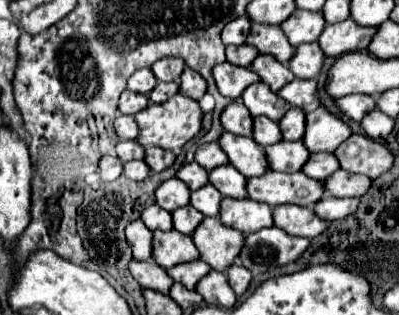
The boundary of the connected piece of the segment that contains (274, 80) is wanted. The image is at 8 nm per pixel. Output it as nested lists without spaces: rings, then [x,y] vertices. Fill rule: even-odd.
[[[259,55],[249,69],[253,69],[261,77],[261,81],[267,83],[275,93],[295,79],[295,75],[291,73],[291,69],[287,69],[287,65],[279,63],[275,57],[269,55]]]

